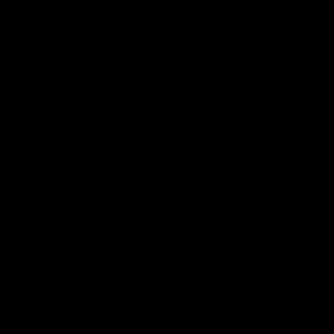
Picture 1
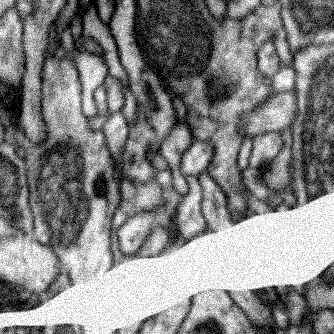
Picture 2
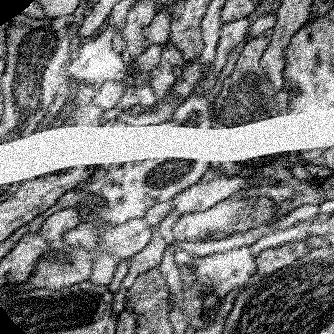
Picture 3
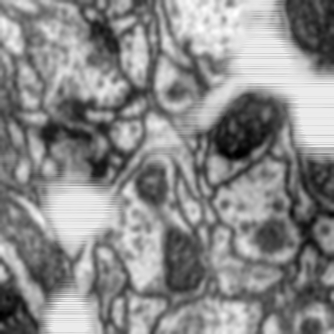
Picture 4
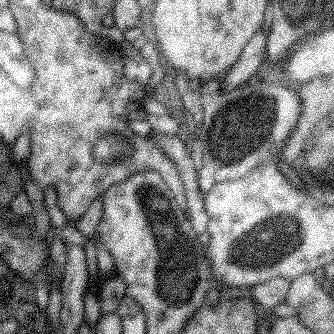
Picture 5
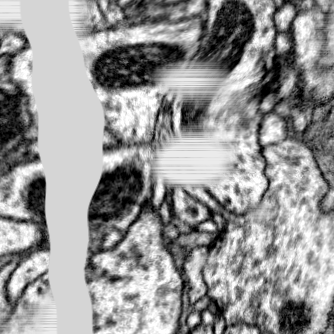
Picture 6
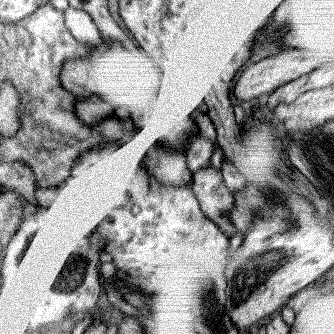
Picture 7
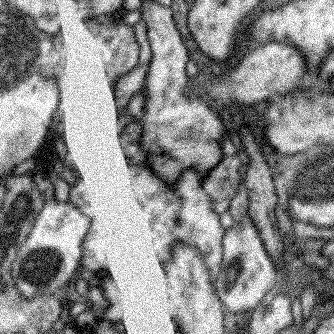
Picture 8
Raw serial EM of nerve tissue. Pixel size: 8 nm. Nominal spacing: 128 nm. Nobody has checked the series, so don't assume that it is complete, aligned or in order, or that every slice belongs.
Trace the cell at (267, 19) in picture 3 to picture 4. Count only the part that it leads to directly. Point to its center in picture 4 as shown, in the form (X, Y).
(134, 52)

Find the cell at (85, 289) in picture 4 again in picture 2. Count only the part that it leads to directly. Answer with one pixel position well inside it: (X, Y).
(93, 71)

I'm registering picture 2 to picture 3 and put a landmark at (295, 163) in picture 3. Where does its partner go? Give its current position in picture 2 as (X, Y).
(217, 28)

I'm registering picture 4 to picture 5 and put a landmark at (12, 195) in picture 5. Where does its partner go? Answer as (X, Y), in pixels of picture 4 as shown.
(9, 185)

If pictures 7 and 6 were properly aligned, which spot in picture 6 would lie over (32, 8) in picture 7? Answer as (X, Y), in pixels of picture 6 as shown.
(243, 324)

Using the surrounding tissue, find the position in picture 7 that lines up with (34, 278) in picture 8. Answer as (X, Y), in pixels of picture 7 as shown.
(63, 284)

